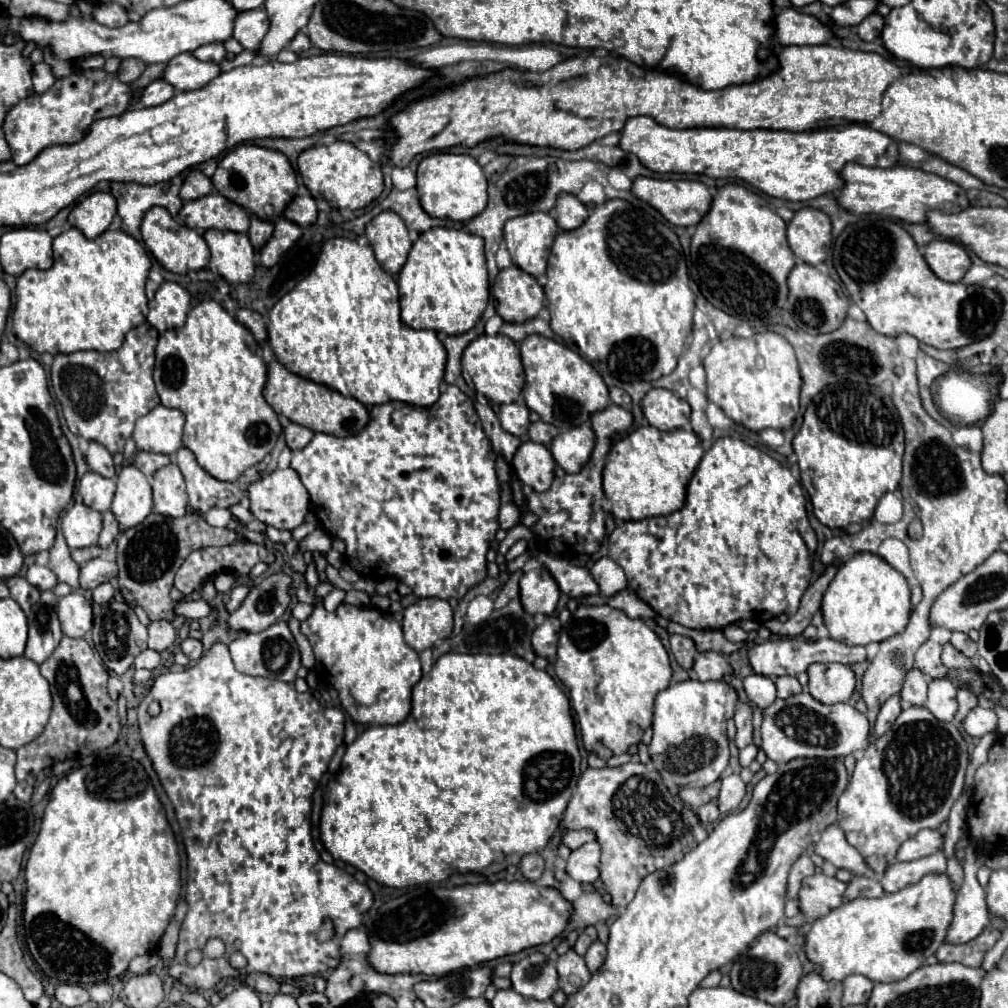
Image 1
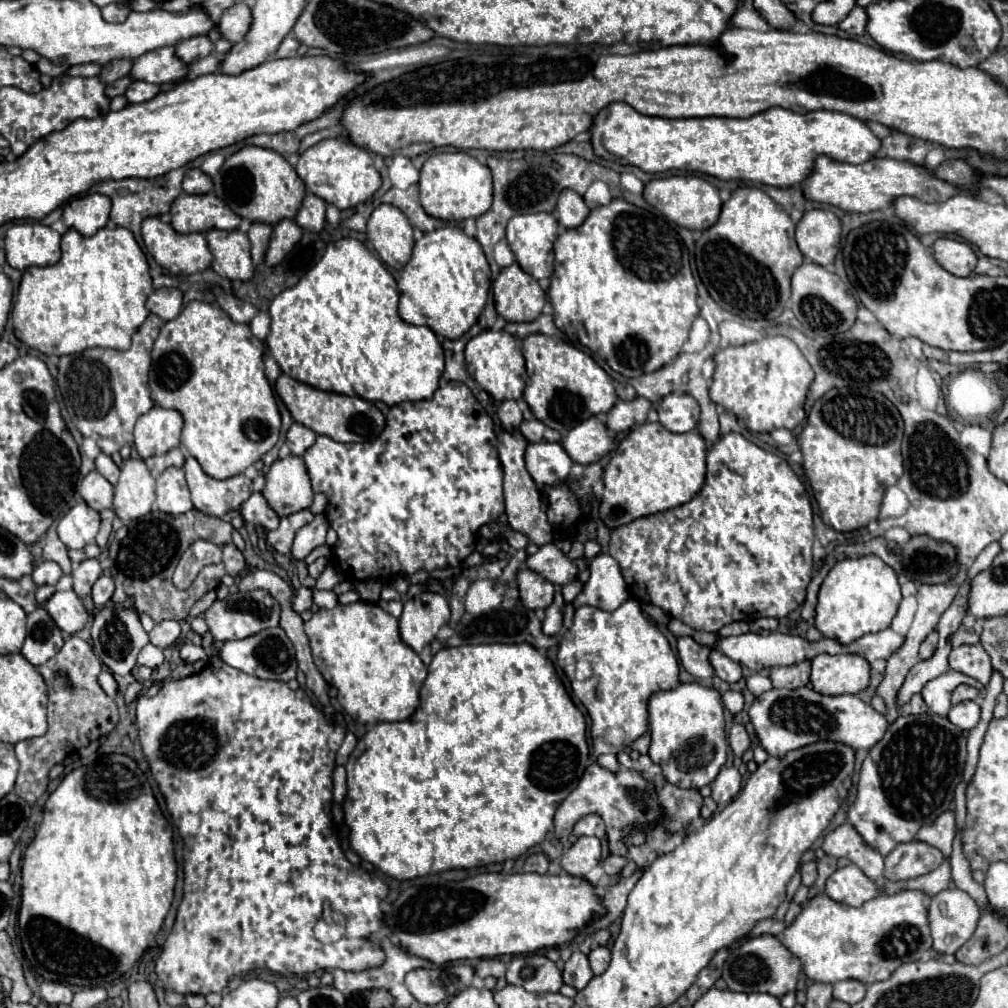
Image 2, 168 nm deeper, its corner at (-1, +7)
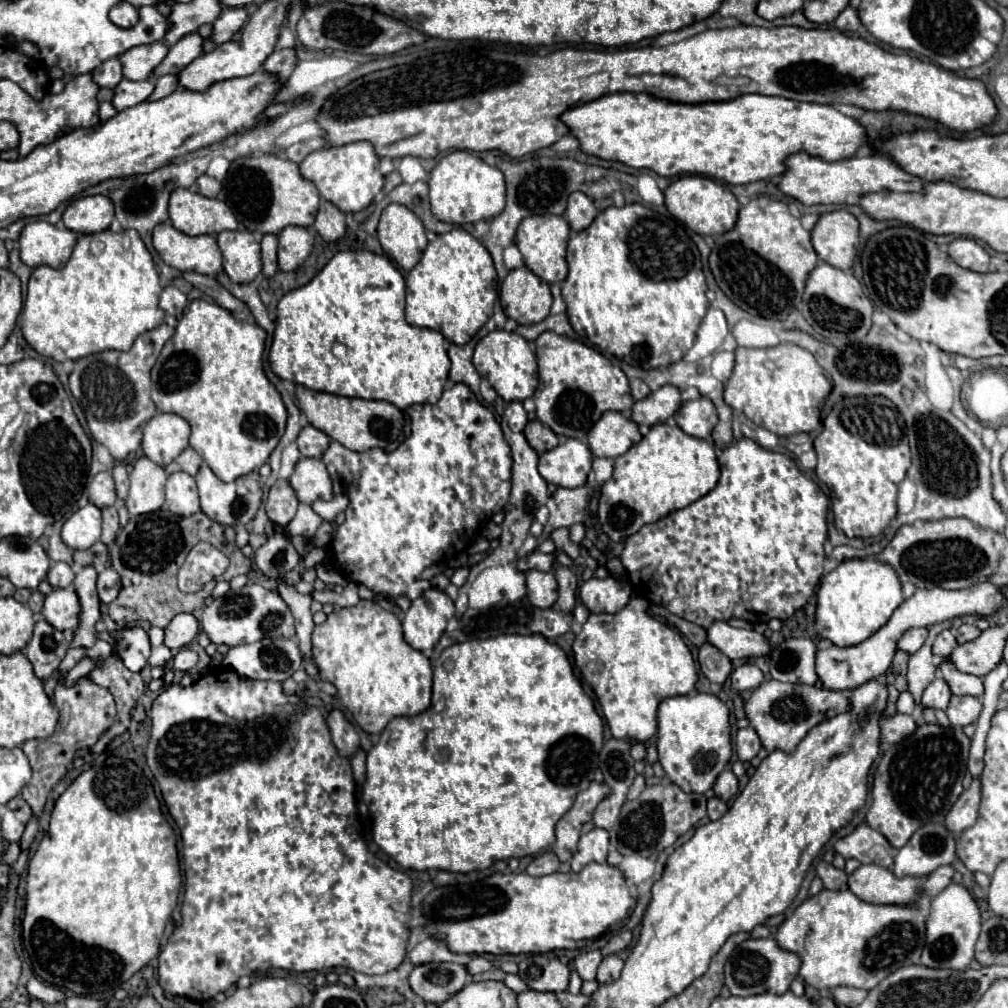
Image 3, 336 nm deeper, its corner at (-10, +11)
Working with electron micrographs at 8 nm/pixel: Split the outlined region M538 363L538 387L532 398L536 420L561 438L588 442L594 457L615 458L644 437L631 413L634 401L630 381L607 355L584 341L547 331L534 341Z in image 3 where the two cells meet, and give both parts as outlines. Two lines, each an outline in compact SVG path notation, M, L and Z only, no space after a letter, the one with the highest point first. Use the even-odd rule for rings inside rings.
M551 331L539 335L532 345L538 363L538 387L532 396L536 406L535 417L557 436L586 442L589 431L601 420L603 413L609 411L631 413L636 401L631 396L630 381L623 370L615 366L607 355L601 354L596 348L580 339L570 339Z
M609 411L603 413L588 434L588 444L594 457L615 458L626 453L644 436L629 413Z

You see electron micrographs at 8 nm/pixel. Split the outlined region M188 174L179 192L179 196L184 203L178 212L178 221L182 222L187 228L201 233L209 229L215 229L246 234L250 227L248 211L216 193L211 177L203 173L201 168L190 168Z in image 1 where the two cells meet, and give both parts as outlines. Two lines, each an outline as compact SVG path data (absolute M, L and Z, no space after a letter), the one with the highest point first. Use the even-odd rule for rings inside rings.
M190 168L189 175L181 186L179 196L184 202L189 202L202 196L216 193L211 177L208 177L201 168Z
M219 193L184 202L177 219L187 228L201 233L215 229L246 234L250 227L248 211Z

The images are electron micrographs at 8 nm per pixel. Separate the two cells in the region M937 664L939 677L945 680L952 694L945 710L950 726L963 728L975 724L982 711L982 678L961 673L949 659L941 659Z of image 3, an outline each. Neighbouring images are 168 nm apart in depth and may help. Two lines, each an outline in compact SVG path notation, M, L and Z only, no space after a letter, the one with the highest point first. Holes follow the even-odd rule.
M941 659L937 664L939 677L945 680L952 695L972 695L972 697L982 698L984 692L982 678L961 673L949 659Z
M952 695L945 710L950 726L963 728L975 724L982 711L982 700L972 695Z

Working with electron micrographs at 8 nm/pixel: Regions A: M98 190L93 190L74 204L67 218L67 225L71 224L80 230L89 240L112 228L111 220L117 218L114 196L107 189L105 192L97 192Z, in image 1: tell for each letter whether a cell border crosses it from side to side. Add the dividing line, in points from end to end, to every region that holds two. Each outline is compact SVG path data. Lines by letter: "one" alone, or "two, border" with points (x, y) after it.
A: one

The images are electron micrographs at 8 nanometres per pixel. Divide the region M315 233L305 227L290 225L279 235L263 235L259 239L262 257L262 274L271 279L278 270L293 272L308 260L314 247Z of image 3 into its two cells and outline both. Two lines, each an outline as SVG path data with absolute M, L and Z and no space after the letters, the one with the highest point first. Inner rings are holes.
M290 225L276 236L278 237L278 270L296 271L312 253L315 233L305 227Z
M263 235L259 239L262 257L262 274L271 279L278 272L278 237Z

